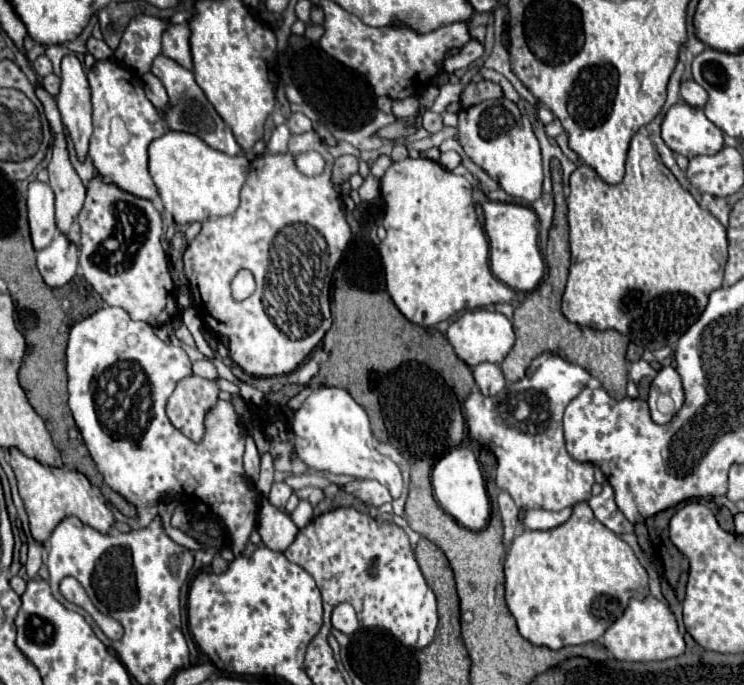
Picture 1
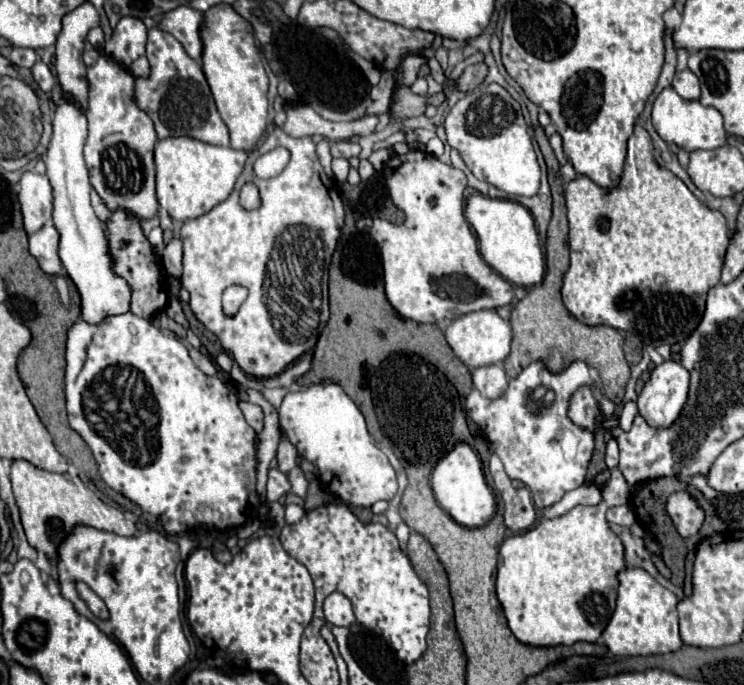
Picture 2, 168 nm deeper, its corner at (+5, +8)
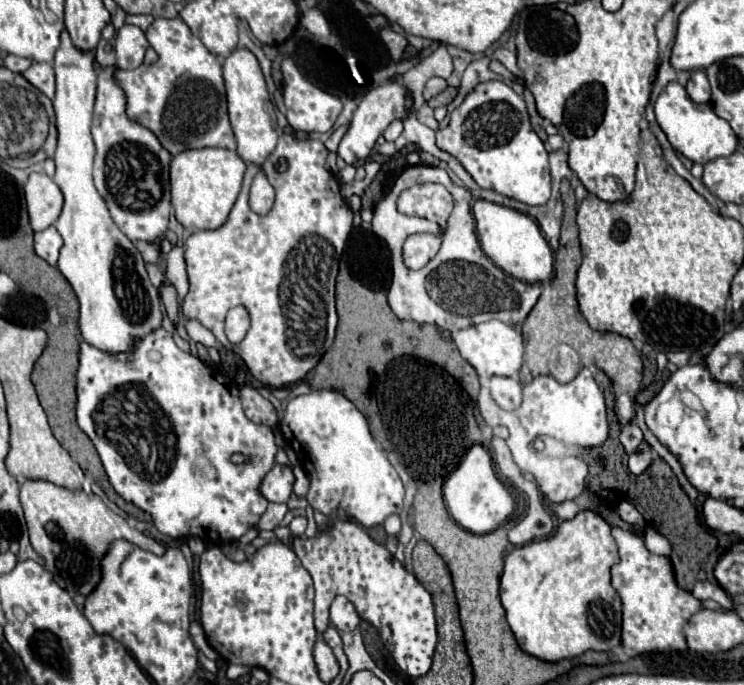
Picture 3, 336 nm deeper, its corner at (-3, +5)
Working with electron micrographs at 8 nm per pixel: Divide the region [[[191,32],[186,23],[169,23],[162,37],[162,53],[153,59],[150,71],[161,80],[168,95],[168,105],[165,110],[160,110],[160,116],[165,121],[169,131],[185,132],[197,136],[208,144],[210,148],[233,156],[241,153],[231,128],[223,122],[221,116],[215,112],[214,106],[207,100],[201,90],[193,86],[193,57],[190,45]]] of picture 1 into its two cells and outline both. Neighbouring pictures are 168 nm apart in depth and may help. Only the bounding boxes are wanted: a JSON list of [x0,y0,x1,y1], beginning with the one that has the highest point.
[[162,23,193,70],[150,53,241,156]]

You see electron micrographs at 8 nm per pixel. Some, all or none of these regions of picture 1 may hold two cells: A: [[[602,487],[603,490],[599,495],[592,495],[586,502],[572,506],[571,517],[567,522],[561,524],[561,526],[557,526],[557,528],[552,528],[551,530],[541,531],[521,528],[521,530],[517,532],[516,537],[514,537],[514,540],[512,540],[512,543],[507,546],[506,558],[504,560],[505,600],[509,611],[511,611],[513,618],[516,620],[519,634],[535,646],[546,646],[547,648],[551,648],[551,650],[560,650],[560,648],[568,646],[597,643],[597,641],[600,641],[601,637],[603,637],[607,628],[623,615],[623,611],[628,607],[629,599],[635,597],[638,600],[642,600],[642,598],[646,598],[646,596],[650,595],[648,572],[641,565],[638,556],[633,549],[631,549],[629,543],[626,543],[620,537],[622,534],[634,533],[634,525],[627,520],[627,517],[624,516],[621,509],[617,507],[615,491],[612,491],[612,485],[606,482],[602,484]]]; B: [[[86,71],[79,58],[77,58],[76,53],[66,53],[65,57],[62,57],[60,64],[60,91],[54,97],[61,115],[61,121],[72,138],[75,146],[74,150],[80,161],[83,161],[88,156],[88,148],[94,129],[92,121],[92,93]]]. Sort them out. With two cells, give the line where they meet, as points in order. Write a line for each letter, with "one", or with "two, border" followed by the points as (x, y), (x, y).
A: two, border (585, 503), (604, 525), (619, 535)
B: one

